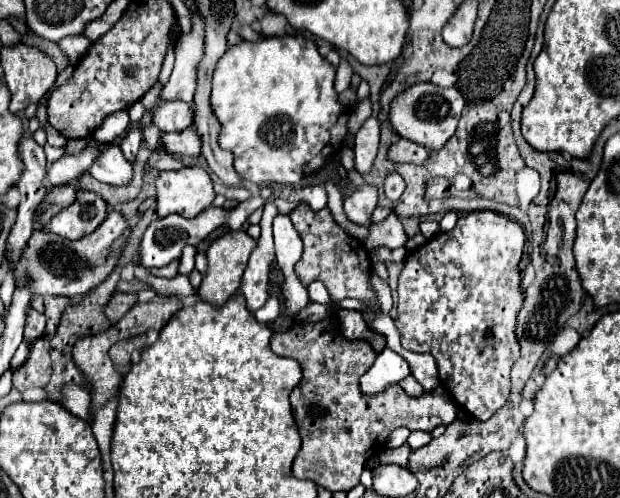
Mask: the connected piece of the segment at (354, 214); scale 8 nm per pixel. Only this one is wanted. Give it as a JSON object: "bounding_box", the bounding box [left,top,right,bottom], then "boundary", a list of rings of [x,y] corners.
{"bounding_box":[344,171,378,227],"boundary":[[[350,171],[348,179],[358,185],[358,191],[354,195],[350,195],[348,199],[344,199],[344,211],[352,223],[362,225],[362,227],[370,227],[374,223],[372,213],[376,209],[378,191],[376,191],[376,187],[364,183],[362,175],[358,171]]]}

